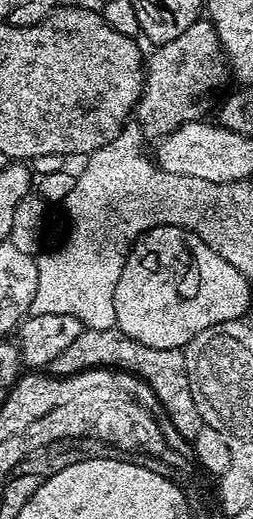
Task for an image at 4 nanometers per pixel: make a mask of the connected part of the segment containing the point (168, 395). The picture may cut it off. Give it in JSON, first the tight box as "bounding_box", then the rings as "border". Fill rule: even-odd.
{"bounding_box":[49,327,231,477],"border":[[[115,327],[85,329],[81,337],[69,345],[69,349],[64,349],[57,357],[53,357],[49,371],[52,375],[76,375],[82,371],[94,371],[97,367],[128,371],[130,375],[147,383],[157,397],[162,414],[167,414],[172,429],[183,439],[195,439],[194,458],[198,466],[202,470],[204,467],[212,477],[223,475],[229,469],[231,458],[227,438],[217,433],[217,429],[206,426],[201,413],[197,413],[197,405],[193,405],[193,389],[189,389],[182,350],[153,349],[149,345],[141,345],[141,341],[133,341],[133,337]]]}

